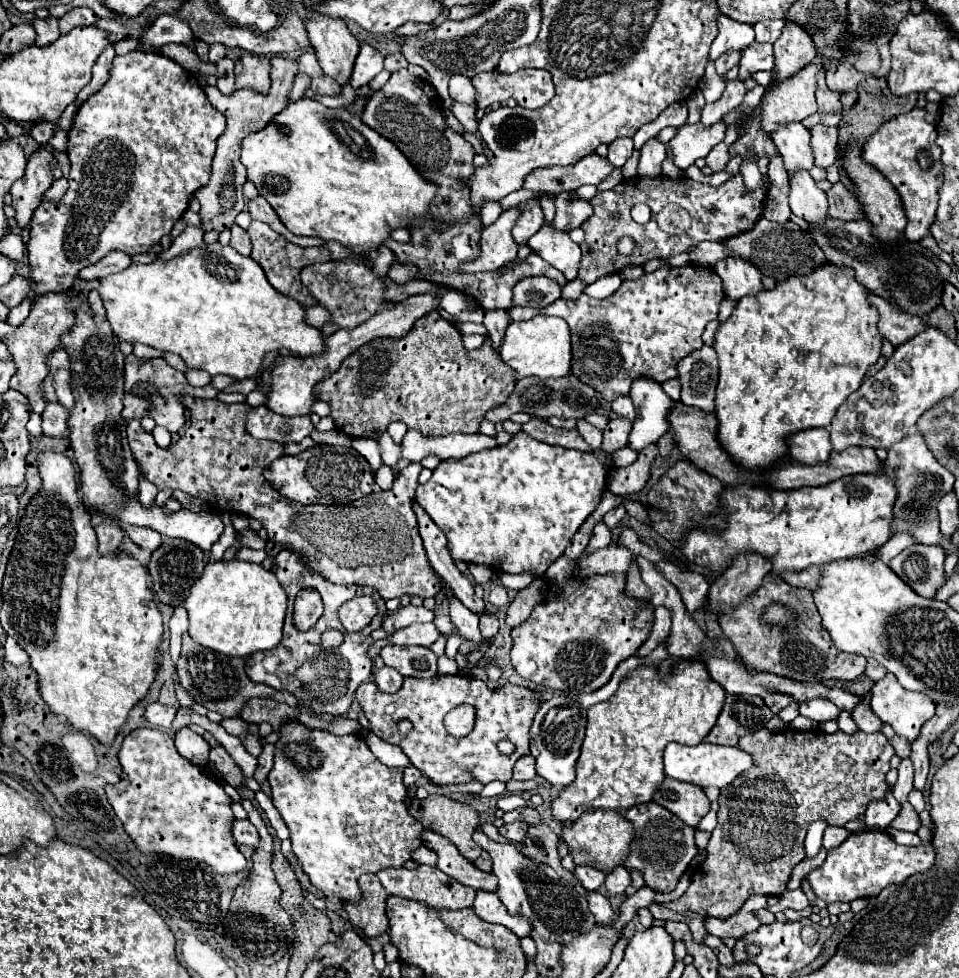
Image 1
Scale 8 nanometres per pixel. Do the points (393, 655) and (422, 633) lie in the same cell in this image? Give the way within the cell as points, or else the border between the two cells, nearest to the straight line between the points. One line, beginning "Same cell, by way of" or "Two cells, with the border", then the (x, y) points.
Two cells, with the border (389, 644), (397, 646), (417, 645), (430, 648)

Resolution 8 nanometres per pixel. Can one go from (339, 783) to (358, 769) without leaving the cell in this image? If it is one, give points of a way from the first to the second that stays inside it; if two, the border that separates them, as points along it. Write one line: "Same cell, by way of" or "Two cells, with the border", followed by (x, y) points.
Same cell, by way of (347, 772)

